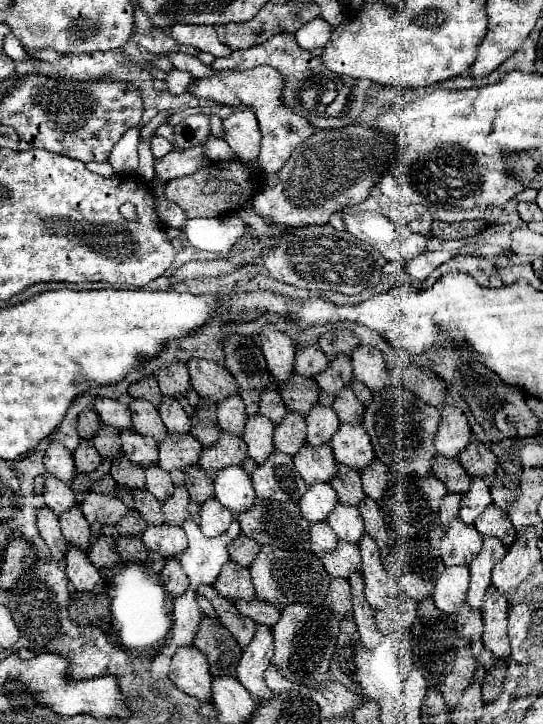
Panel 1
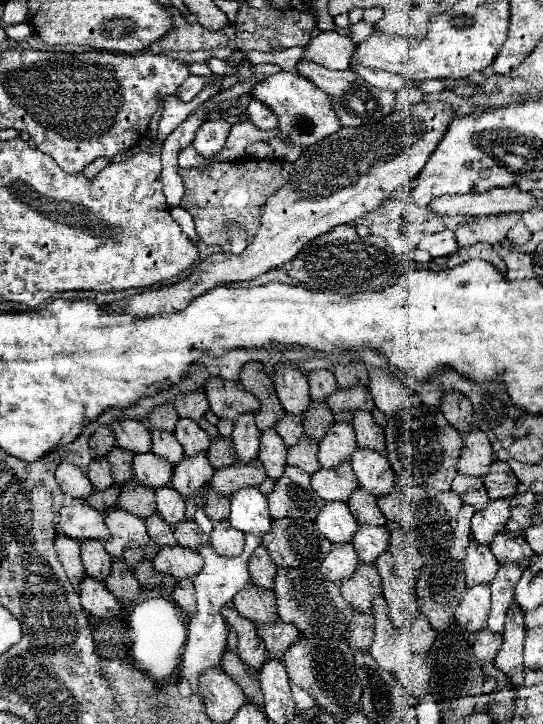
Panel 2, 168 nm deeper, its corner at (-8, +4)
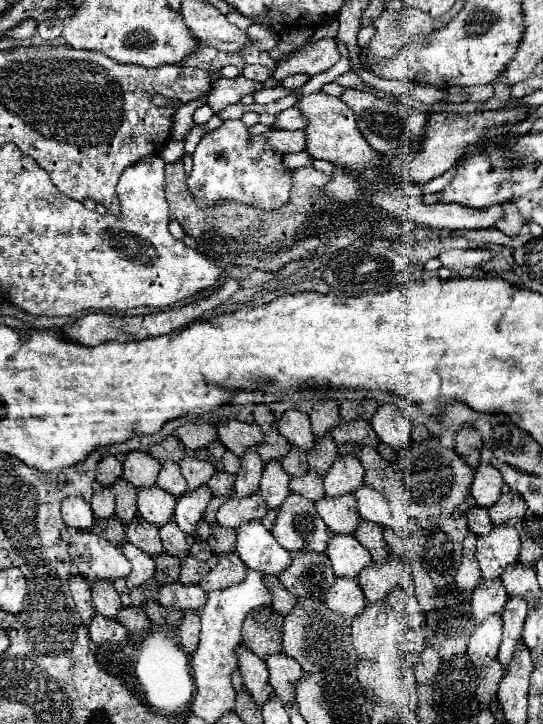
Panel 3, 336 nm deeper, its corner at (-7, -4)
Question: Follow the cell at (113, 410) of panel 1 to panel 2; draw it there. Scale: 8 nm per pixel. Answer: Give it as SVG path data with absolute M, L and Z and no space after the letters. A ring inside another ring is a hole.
M133 418L117 420L117 422L113 422L113 432L115 432L117 444L121 448L127 448L135 454L151 450L151 434L143 426L141 420L133 420Z

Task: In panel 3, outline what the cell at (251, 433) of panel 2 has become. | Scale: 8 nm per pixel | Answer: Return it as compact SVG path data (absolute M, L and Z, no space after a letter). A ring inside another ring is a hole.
M250 448L246 452L246 456L242 458L240 472L236 474L236 486L234 486L236 496L250 496L250 494L258 492L262 468L264 468L264 462L260 460L258 452L254 448Z

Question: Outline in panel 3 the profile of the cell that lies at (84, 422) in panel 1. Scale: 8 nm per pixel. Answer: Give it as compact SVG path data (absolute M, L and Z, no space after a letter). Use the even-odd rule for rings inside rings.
M106 456L96 470L96 480L100 486L112 486L122 476L122 464L114 456Z

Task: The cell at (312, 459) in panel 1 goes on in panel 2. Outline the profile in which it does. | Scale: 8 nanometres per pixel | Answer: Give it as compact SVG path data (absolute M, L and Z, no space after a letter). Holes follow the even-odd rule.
M339 464L339 468L319 468L311 474L311 486L323 500L347 500L359 486L351 464Z

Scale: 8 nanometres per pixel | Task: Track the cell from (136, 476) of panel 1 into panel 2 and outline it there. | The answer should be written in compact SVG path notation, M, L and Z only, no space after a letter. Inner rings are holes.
M129 480L125 486L121 486L117 506L139 518L147 518L155 512L155 490L143 488L143 484L137 484L137 480Z

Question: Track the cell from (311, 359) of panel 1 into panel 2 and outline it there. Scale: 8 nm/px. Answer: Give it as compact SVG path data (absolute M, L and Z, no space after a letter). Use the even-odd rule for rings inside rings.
M311 370L307 376L309 376L311 400L325 400L325 396L337 390L337 380L329 370Z

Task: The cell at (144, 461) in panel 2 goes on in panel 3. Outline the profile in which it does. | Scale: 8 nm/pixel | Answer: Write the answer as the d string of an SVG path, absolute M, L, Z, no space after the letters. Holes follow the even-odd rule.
M158 486L138 492L138 516L156 528L172 520L174 504L176 504L176 498L160 490Z

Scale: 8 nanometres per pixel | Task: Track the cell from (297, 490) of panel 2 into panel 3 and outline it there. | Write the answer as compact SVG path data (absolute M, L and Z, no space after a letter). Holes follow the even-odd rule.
M290 494L286 500L284 500L284 506L280 508L278 512L278 518L276 518L276 524L274 524L274 530L272 530L276 542L280 546L284 546L288 552L316 552L316 554L326 554L326 548L328 548L328 540L330 540L330 532L324 524L322 518L318 518L318 512L314 508L314 504L298 494Z

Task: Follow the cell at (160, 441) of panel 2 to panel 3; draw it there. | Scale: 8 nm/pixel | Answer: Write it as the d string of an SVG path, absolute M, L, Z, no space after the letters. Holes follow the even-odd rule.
M166 462L166 464L162 466L156 486L162 488L164 492L170 492L170 494L176 496L176 498L182 496L182 494L186 494L186 490L188 490L184 476L180 474L178 464L174 464L174 462Z

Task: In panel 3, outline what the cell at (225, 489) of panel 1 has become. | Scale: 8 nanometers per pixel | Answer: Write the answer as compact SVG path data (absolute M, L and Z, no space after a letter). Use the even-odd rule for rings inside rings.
M260 522L238 528L236 552L246 568L272 576L282 574L292 560L290 552L286 552Z

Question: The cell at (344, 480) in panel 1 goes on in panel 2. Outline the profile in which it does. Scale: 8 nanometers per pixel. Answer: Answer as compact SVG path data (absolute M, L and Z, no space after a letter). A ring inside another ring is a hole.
M357 488L357 490L351 494L349 508L351 508L351 514L357 518L357 522L385 524L385 516L381 514L381 510L379 510L379 506L377 506L377 498L371 496L369 492L363 492L361 488Z

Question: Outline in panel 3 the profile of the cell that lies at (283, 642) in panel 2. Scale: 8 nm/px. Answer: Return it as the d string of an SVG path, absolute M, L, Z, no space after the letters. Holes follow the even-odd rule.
M272 654L266 658L266 666L270 672L270 684L274 688L274 696L282 700L288 708L294 702L294 688L298 680L304 676L302 668L296 660L288 658L286 654Z

